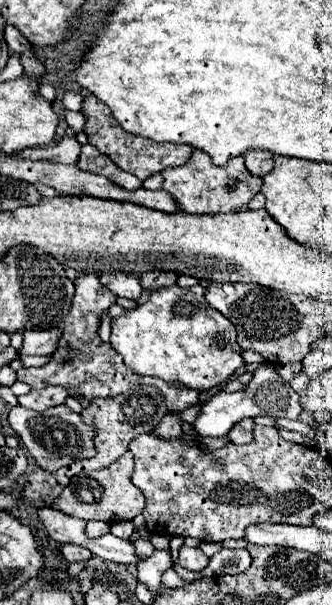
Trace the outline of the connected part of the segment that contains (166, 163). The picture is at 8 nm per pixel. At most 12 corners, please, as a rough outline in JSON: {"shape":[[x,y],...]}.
{"shape":[[85,97],[89,143],[141,181],[189,145],[125,133],[107,105]]}

